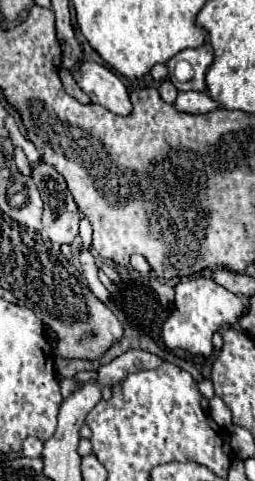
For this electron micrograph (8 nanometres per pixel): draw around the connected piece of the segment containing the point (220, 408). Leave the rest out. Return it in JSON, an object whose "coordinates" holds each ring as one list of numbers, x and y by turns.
{"coordinates":[[214,396,210,400,210,414,212,414,214,422,218,422,218,426,222,426,222,428,230,428,232,426,232,414,230,414,228,406,222,402,222,398]]}

